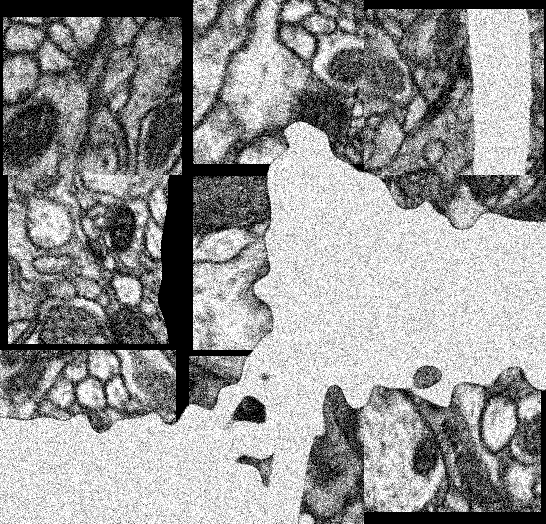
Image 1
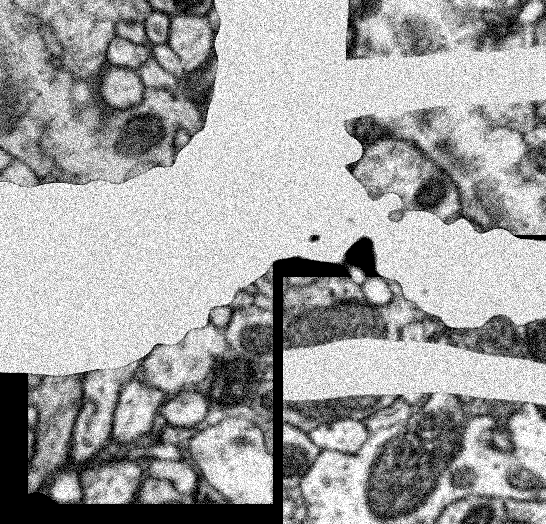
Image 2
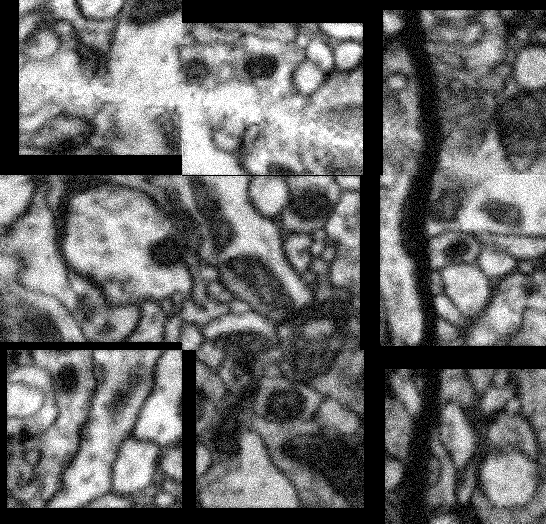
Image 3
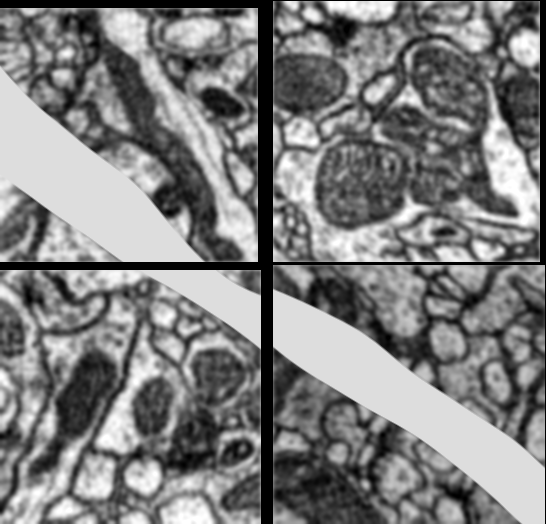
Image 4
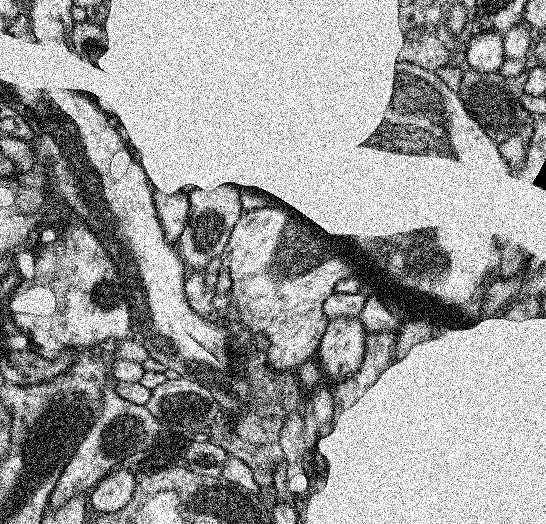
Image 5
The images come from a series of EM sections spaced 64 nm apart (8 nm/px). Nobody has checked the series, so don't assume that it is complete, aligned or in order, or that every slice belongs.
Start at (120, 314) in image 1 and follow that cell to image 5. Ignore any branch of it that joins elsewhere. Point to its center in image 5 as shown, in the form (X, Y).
(492, 100)

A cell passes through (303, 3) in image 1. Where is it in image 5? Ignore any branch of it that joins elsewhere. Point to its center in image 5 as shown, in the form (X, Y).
(125, 371)

